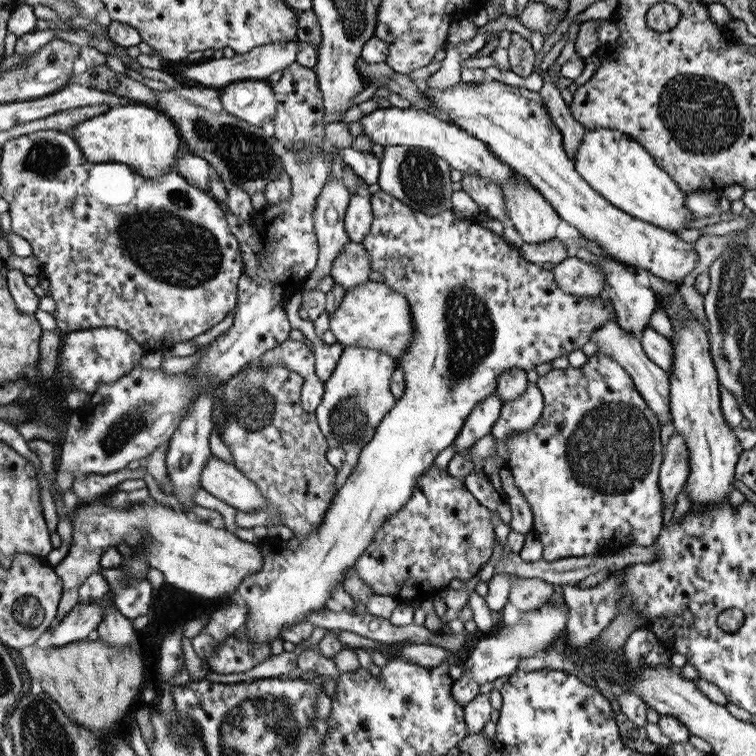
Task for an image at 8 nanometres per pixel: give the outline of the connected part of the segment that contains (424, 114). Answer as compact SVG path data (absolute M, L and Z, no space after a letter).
M379 106L359 122L362 124L362 132L373 140L373 144L381 144L384 147L404 145L427 148L436 156L446 159L451 168L471 176L480 176L485 180L494 180L502 188L513 174L512 168L490 152L484 142L470 136L466 130L458 128L452 122L443 121L424 109Z

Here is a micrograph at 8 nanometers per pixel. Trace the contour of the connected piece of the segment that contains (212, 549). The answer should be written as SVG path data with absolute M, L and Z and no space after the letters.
M152 499L126 507L118 507L115 502L112 502L112 506L103 504L102 501L91 502L79 505L71 517L73 522L72 544L70 544L66 556L53 568L58 577L62 579L64 593L58 604L58 615L47 631L50 633L78 602L81 602L80 588L91 574L100 573L102 554L105 554L106 550L110 548L117 548L118 544L124 544L124 542L132 548L142 546L142 552L146 554L149 566L163 572L166 583L192 592L200 599L206 599L213 604L222 598L230 597L234 590L239 590L242 581L246 580L250 574L260 571L264 564L262 552L254 542L244 541L237 534L234 535L223 527L214 527L195 515L176 512L171 507L159 504Z

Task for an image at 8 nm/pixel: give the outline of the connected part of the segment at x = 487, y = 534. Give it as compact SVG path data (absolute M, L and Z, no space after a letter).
M436 465L421 474L414 492L406 505L390 516L382 527L376 529L372 541L364 553L356 559L354 570L360 580L374 593L394 596L400 604L431 600L440 590L449 586L452 580L466 581L479 574L482 565L492 561L495 527L491 522L491 511L482 506L466 487L464 478L458 479Z

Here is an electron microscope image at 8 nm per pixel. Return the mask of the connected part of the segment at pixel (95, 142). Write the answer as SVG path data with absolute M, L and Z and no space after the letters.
M128 103L126 105L109 107L106 113L78 123L78 125L72 129L72 132L72 137L78 142L78 146L81 147L85 153L85 157L89 159L91 163L107 163L110 161L126 163L126 165L134 168L137 174L149 180L155 180L164 174L169 174L169 172L176 172L176 170L170 170L170 168L174 166L176 152L178 152L178 148L180 148L178 130L176 130L176 126L170 122L170 118L164 116L164 113L158 114L156 108L154 110L152 110L152 108L146 108L145 103L136 104L136 106Z

